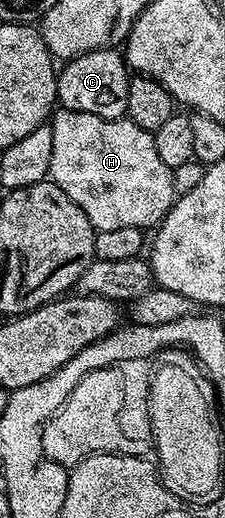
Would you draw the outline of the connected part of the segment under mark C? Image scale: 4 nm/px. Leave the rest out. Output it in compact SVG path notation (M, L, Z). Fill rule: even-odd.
M111 47L97 48L83 52L66 60L58 68L55 81L55 97L58 106L64 111L93 113L106 119L122 119L127 115L129 87L132 76L129 74L126 58Z

